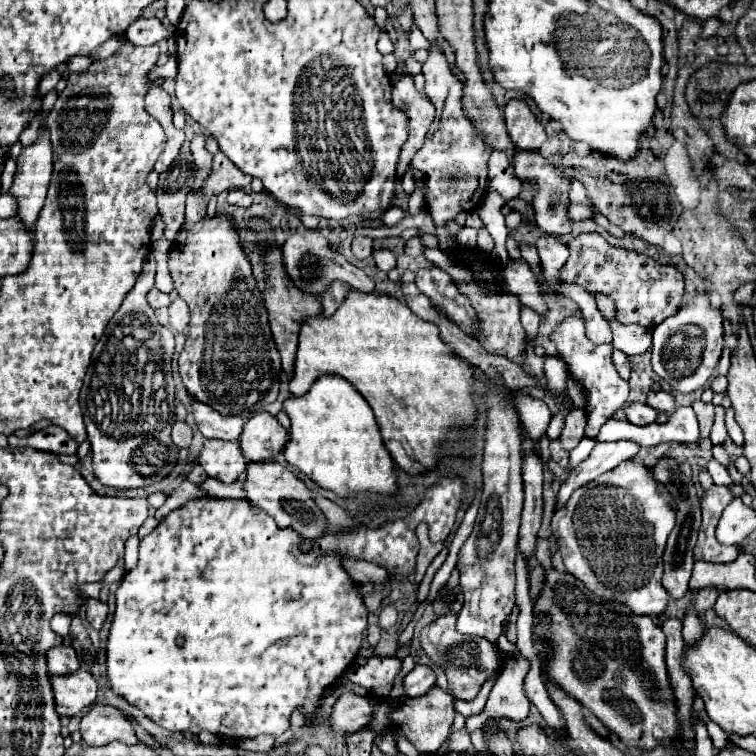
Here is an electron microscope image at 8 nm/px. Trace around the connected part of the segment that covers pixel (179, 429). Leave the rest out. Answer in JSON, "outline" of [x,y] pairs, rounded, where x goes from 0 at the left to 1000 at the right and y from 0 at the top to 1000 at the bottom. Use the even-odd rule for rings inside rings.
{"outline":[[[233,558],[228,563],[228,582],[235,593],[249,593],[254,585],[254,569],[246,558]]]}

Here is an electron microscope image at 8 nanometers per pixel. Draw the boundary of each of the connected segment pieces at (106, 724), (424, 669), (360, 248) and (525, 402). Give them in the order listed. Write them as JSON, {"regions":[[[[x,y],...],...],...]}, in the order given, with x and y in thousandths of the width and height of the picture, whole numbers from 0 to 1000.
{"regions":[[[[138,931],[122,934],[122,939],[108,947],[106,971],[108,971],[108,979],[122,987],[138,987],[151,979],[164,984],[183,981],[167,947],[156,937],[138,934]]],[[[550,878],[550,884],[534,894],[532,905],[537,921],[558,921],[577,905],[577,894],[569,881]]],[[[471,312],[466,320],[466,333],[474,344],[481,344],[492,336],[492,317],[484,312]]],[[[680,521],[680,537],[685,545],[688,561],[696,566],[696,577],[701,582],[712,582],[722,571],[730,553],[730,545],[722,537],[722,532]]]]}

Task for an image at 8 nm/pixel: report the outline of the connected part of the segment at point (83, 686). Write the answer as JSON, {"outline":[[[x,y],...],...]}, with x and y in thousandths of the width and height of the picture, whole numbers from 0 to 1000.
{"outline":[[[101,886],[87,894],[69,894],[74,939],[79,947],[101,947],[124,931],[130,907],[119,889]]]}

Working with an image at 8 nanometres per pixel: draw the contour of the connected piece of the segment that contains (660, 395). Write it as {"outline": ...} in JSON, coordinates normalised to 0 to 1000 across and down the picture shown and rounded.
{"outline":[[[860,516],[857,519],[857,534],[870,545],[889,545],[892,542],[892,524],[878,516]]]}

